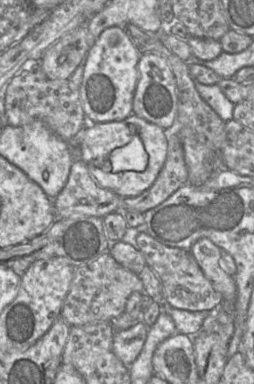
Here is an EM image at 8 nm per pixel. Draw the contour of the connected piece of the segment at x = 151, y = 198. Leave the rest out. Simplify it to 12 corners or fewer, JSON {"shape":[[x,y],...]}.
{"shape":[[177,124],[165,131],[168,150],[153,184],[123,198],[123,210],[145,213],[188,183]]}

